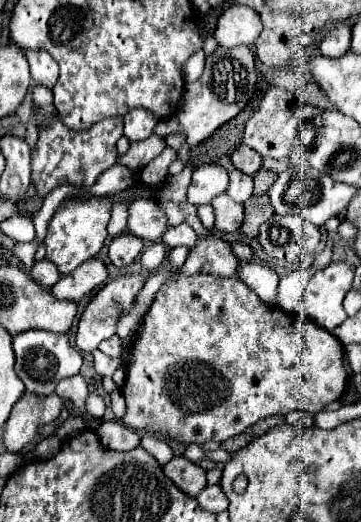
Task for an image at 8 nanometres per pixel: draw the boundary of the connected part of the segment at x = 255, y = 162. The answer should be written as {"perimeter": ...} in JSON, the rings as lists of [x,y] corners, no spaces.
{"perimeter":[[[240,145],[234,153],[232,153],[232,163],[238,171],[242,171],[244,175],[254,175],[260,167],[262,167],[262,157],[258,157],[258,153],[246,145]]]}

